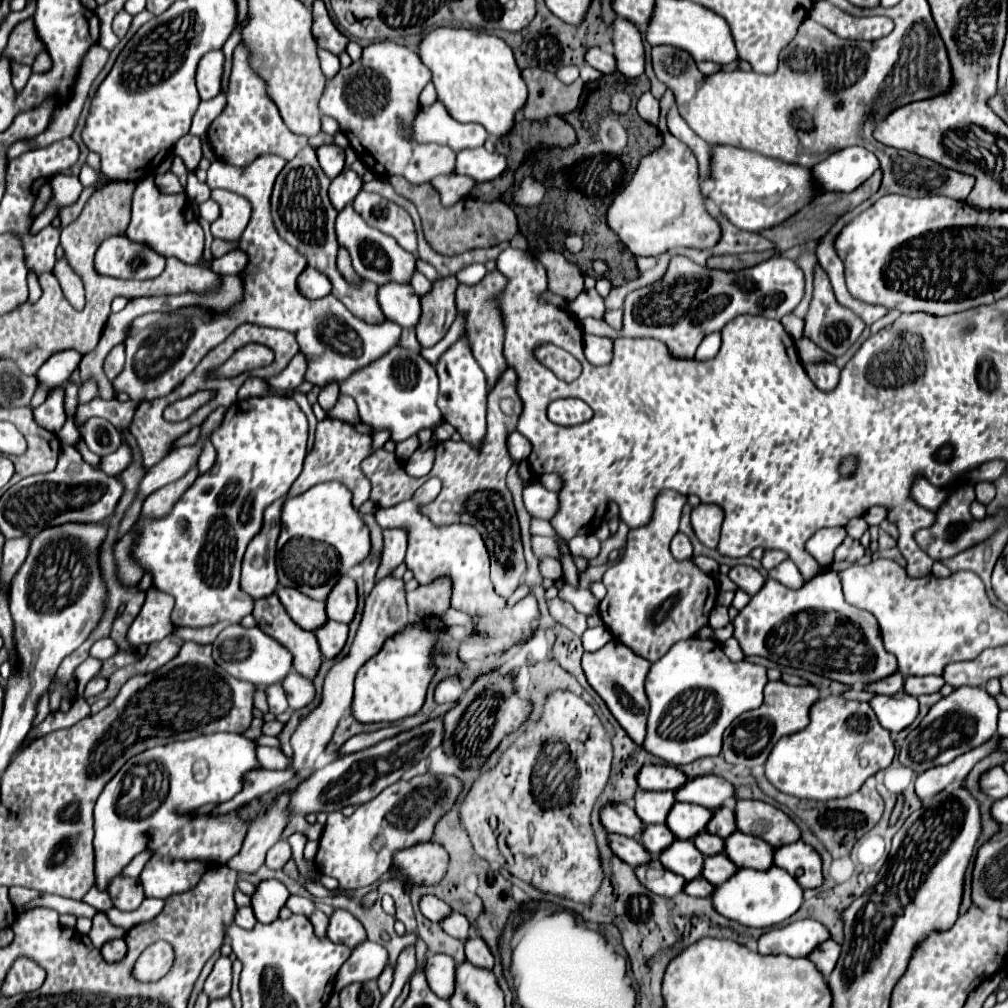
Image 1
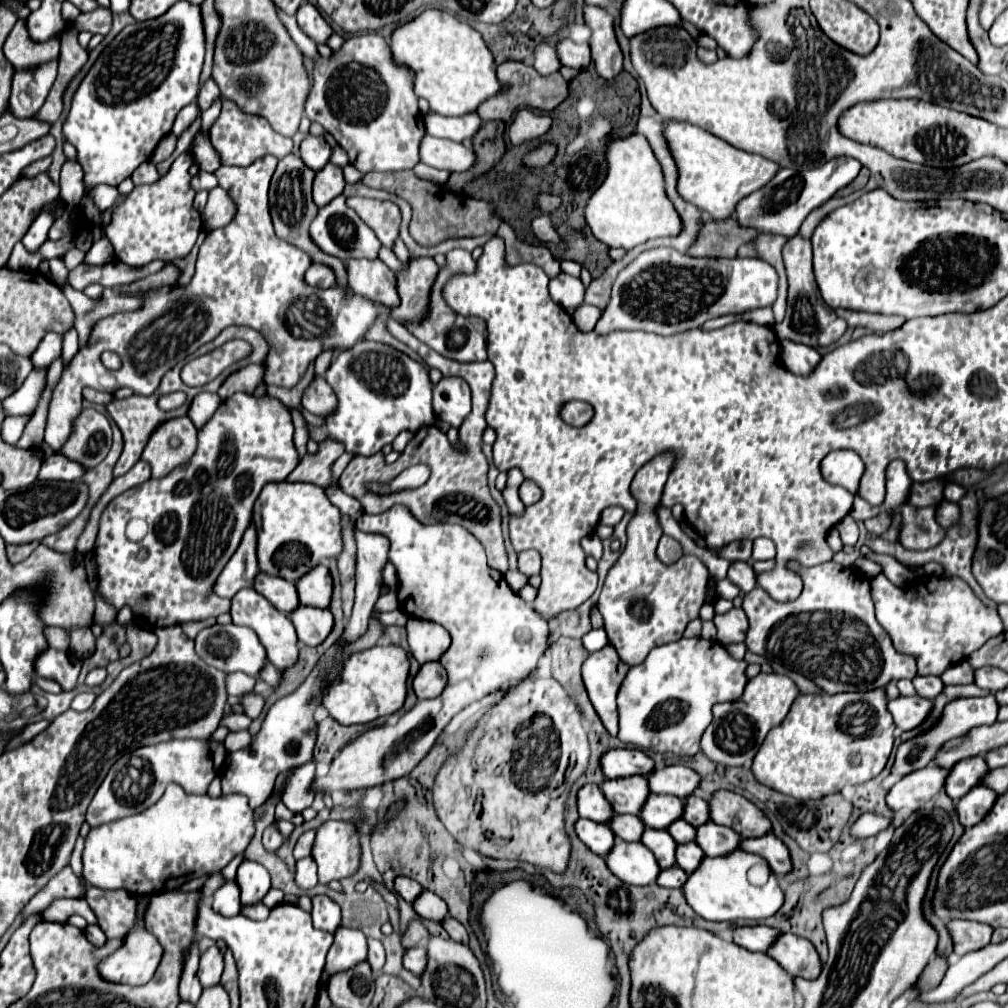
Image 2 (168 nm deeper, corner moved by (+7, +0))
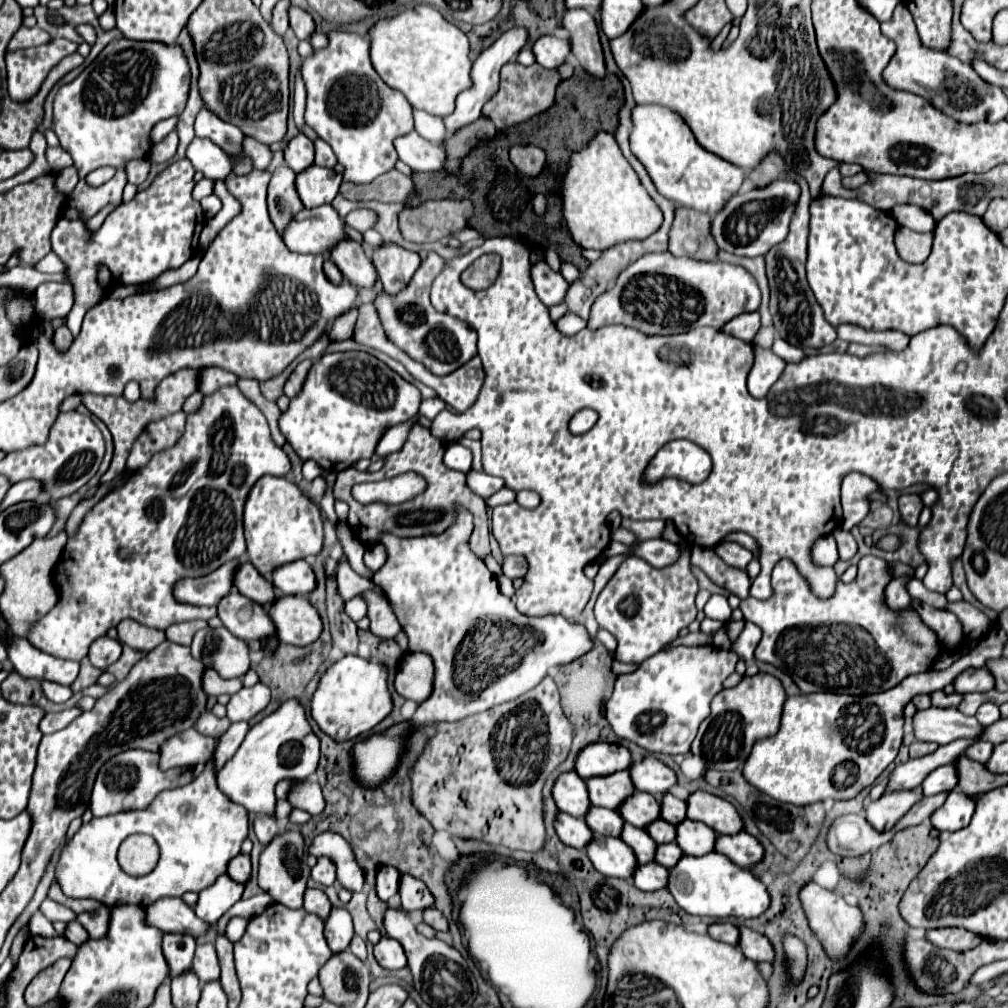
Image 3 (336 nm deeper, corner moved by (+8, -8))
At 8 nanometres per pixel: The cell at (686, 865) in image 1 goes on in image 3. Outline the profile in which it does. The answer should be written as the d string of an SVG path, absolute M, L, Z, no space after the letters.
M626 823L624 831L622 831L622 841L634 849L640 865L656 861L656 847L658 845L644 829L638 829L638 827L632 827L630 823Z

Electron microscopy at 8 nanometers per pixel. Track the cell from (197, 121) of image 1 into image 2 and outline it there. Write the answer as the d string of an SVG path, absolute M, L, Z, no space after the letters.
M189 105L189 107L183 107L179 113L177 113L177 117L175 117L175 125L173 125L173 133L175 135L181 135L191 123L193 123L193 119L197 117L197 111L199 111L199 107L197 105Z

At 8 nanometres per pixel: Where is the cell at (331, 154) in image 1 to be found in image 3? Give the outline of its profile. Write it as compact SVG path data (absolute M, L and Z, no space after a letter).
M298 133L294 139L290 139L284 151L284 159L294 173L304 171L306 167L314 165L314 143L306 135Z

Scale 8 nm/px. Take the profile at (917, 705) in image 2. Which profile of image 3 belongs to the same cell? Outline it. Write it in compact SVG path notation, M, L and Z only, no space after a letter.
M930 707L924 711L916 711L912 717L912 729L918 741L934 741L938 745L946 745L960 737L970 739L982 731L974 717L966 717L952 707Z

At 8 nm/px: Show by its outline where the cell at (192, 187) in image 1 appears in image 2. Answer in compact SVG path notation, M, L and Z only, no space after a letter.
M199 171L199 173L193 177L193 189L195 189L195 191L201 191L201 189L211 191L213 187L217 187L217 177L215 177L213 173Z

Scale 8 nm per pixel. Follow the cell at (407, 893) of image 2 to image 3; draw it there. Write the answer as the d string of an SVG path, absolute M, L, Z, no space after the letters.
M380 867L376 875L376 893L382 901L398 895L400 889L400 873L394 867Z

